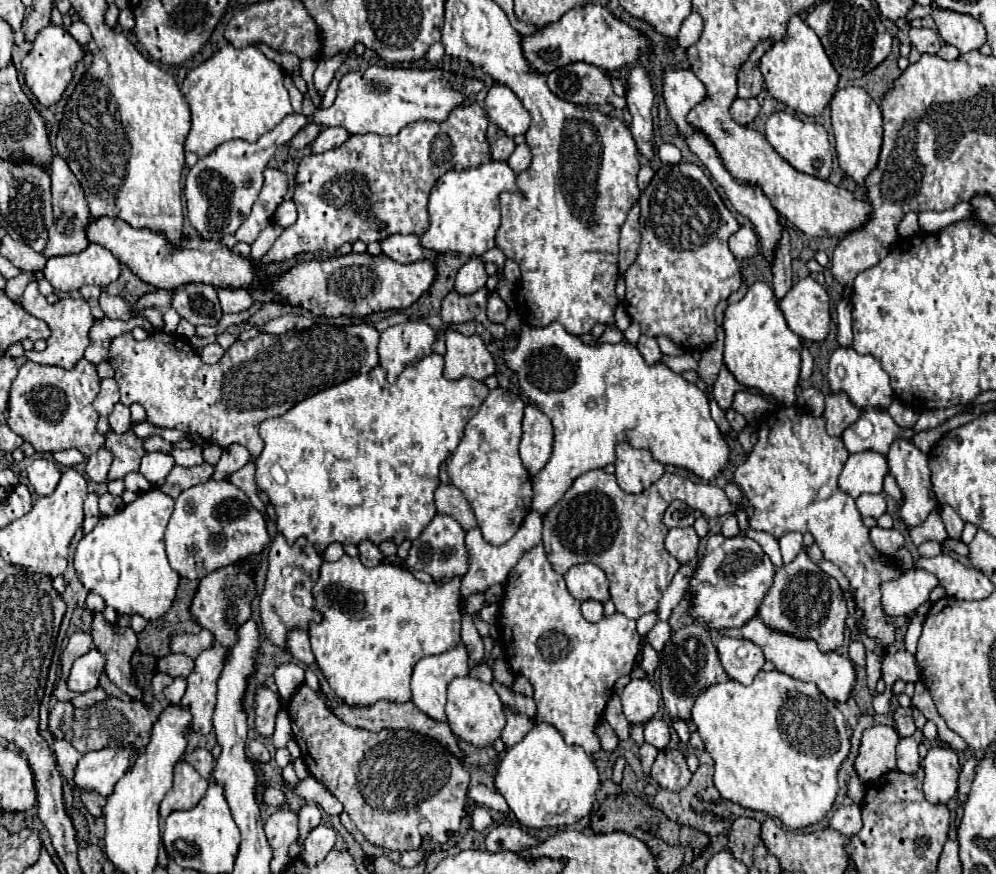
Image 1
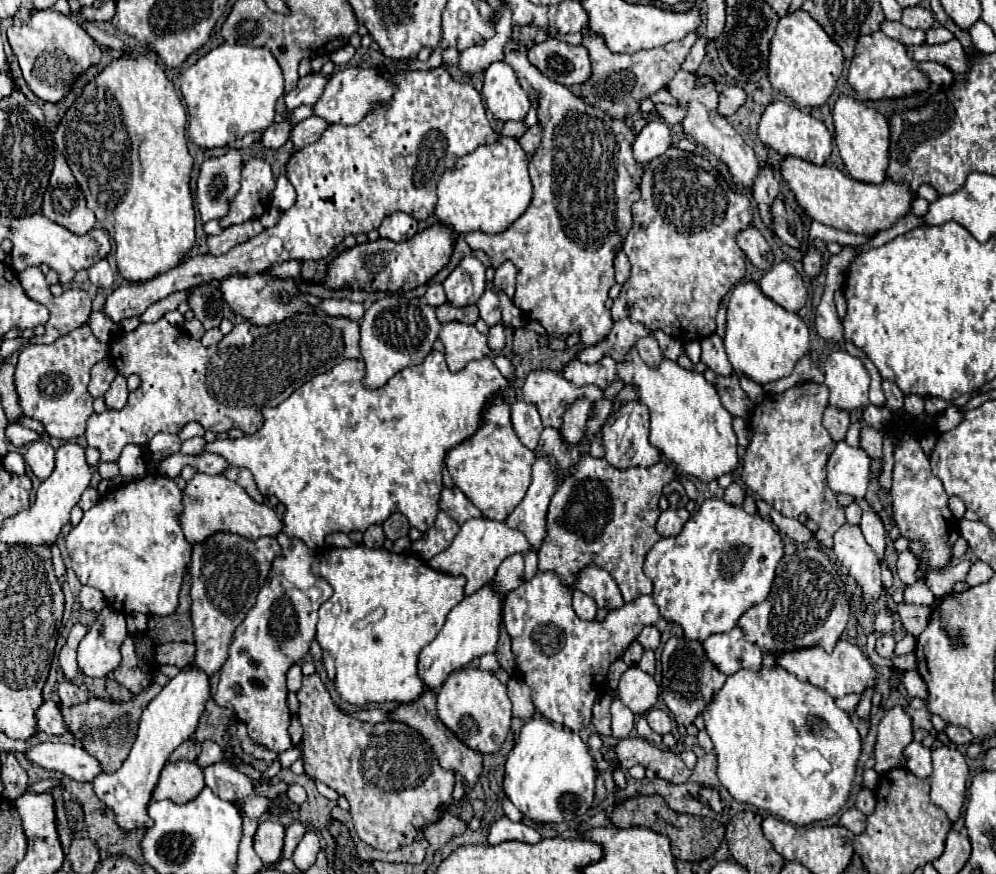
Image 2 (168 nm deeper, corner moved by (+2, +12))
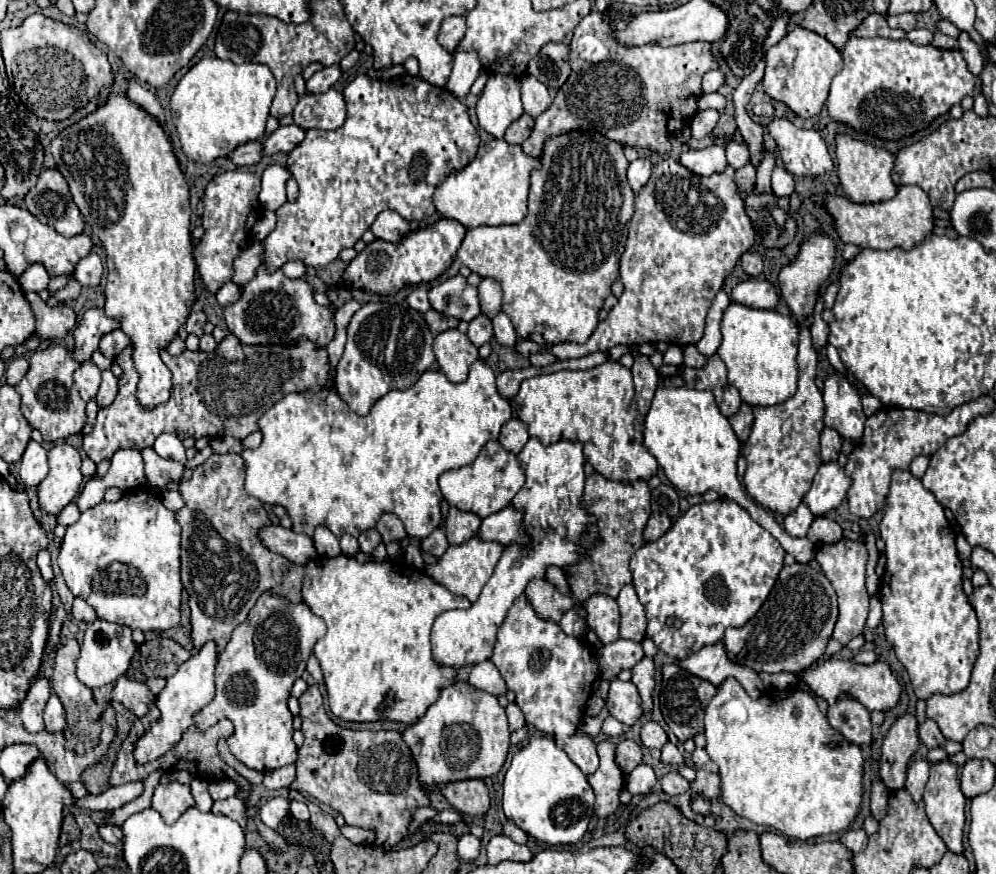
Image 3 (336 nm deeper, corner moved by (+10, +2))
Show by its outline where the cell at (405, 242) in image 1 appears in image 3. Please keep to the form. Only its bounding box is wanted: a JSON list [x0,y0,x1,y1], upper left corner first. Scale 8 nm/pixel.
[371,210,409,242]

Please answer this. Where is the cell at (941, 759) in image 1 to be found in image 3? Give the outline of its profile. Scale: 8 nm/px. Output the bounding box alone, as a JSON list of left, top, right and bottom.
[923,760,967,854]

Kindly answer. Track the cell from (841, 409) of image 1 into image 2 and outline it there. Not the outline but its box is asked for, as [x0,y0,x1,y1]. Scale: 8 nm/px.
[823,406,849,442]

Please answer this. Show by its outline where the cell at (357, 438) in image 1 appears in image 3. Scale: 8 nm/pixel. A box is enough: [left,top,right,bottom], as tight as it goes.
[241,358,509,540]

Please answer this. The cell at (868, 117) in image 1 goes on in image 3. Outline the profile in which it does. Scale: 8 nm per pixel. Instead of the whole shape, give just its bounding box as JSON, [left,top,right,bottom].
[837,134,897,204]

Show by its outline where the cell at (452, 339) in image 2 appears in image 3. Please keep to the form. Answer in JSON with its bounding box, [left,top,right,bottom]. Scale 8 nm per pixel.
[433,328,477,382]

